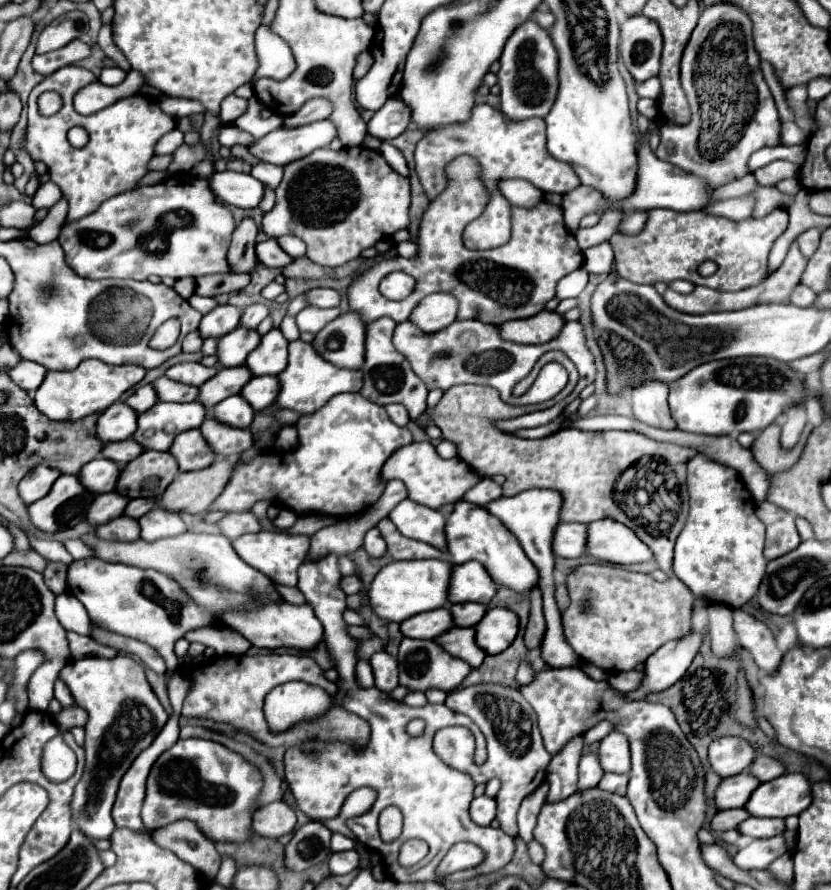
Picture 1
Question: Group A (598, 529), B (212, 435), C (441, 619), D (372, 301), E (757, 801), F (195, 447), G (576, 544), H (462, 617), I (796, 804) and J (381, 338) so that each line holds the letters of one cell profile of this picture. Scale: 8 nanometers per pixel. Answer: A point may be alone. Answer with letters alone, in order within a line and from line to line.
A
B
C
D
E I
F
G
H
J

